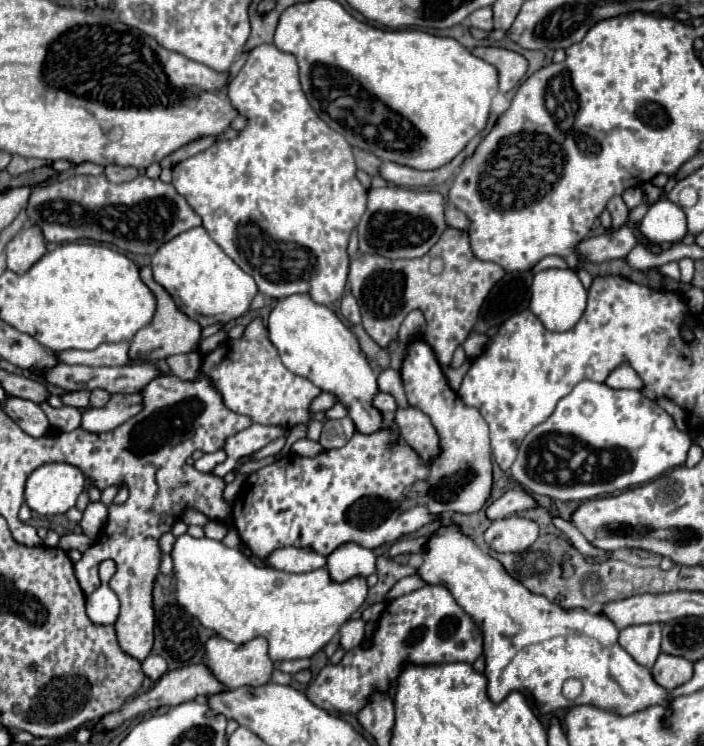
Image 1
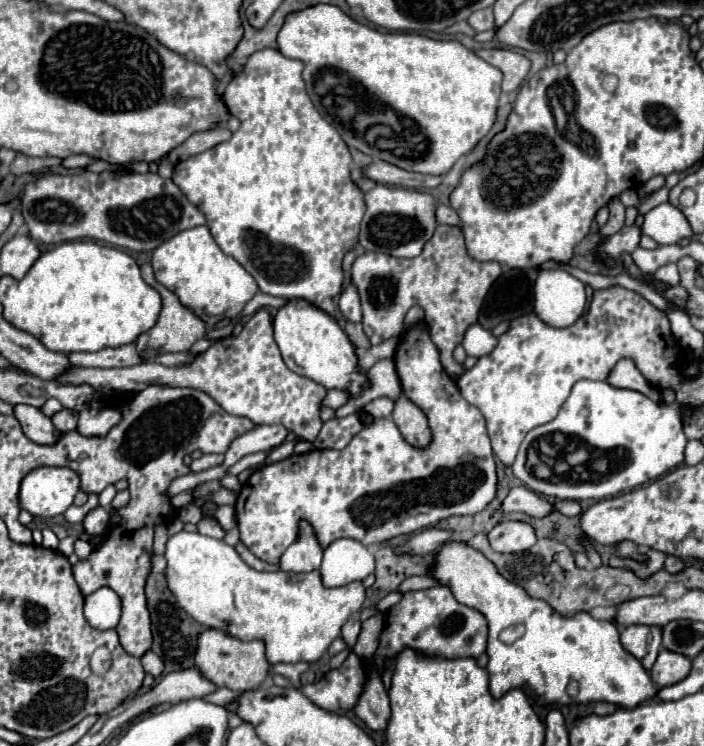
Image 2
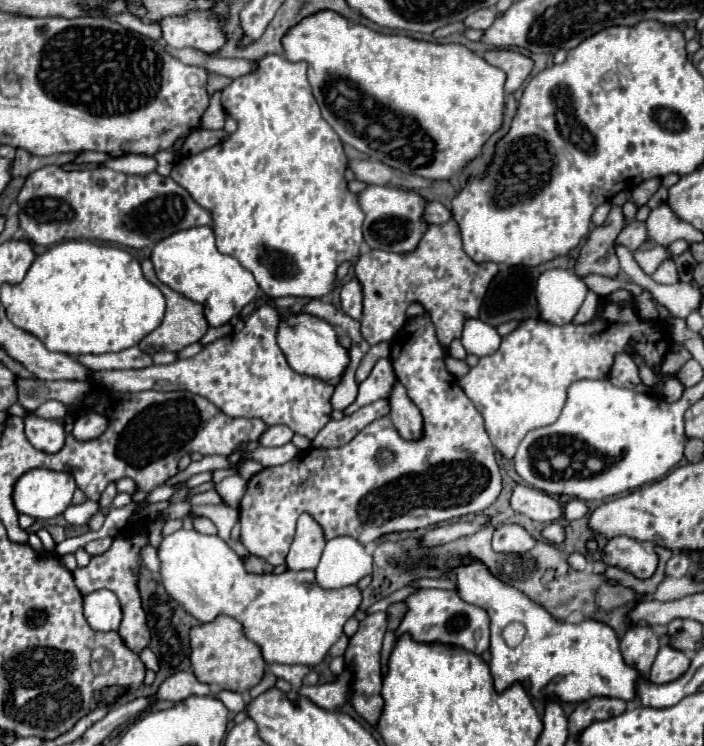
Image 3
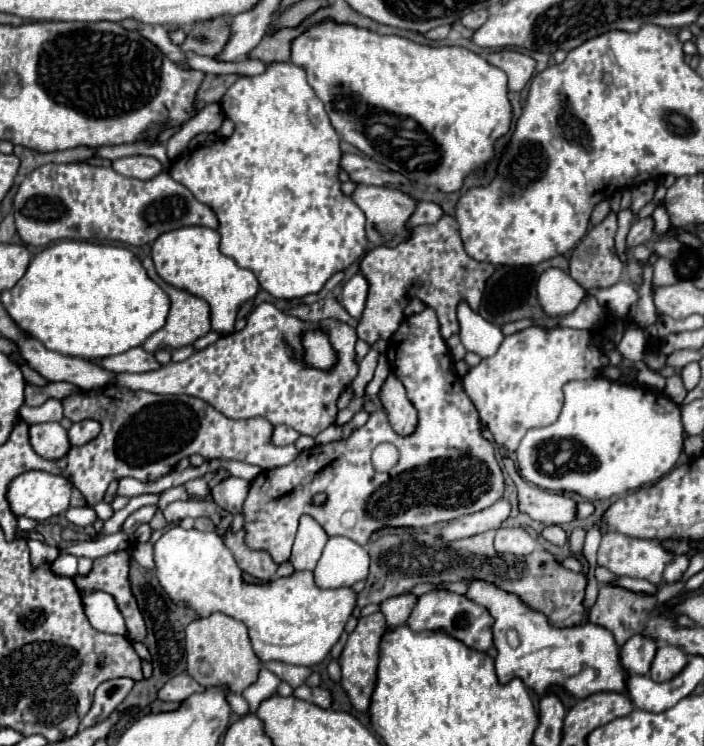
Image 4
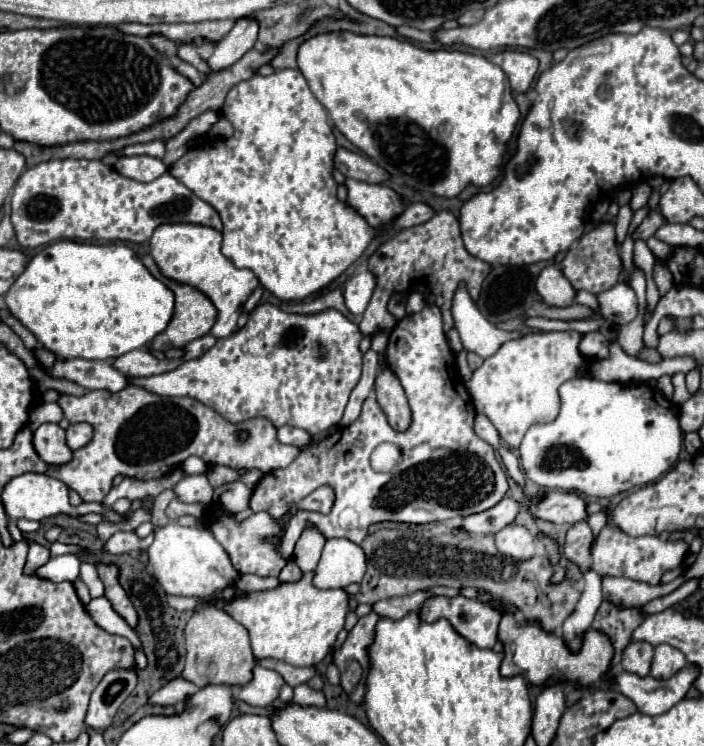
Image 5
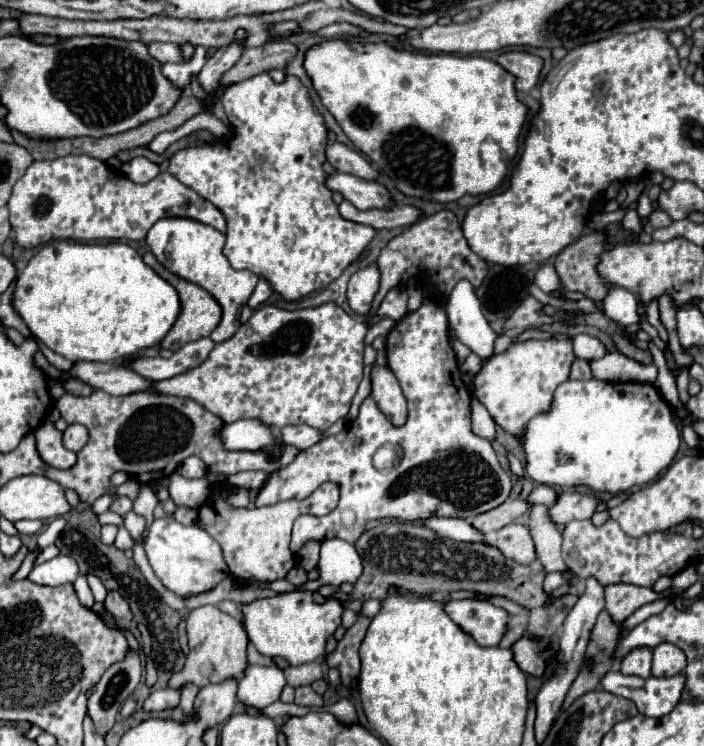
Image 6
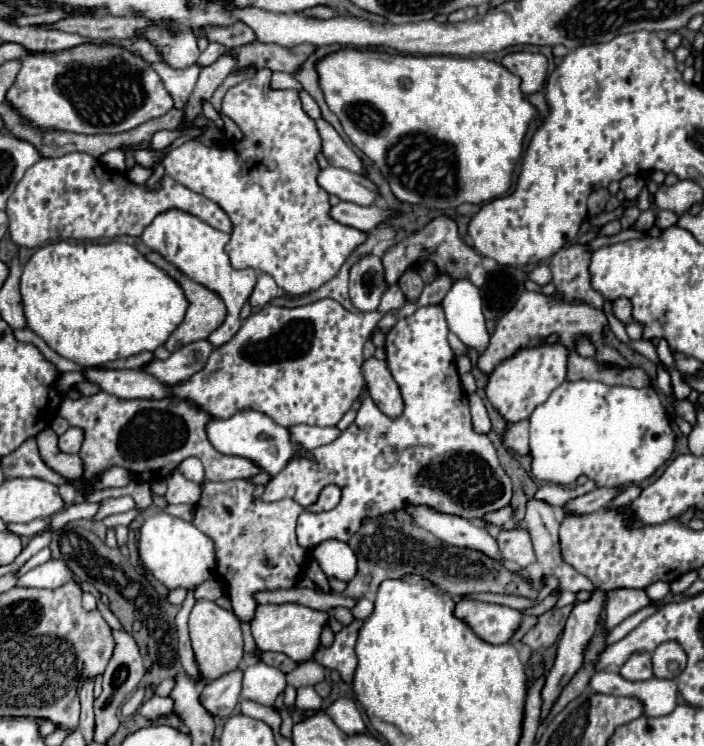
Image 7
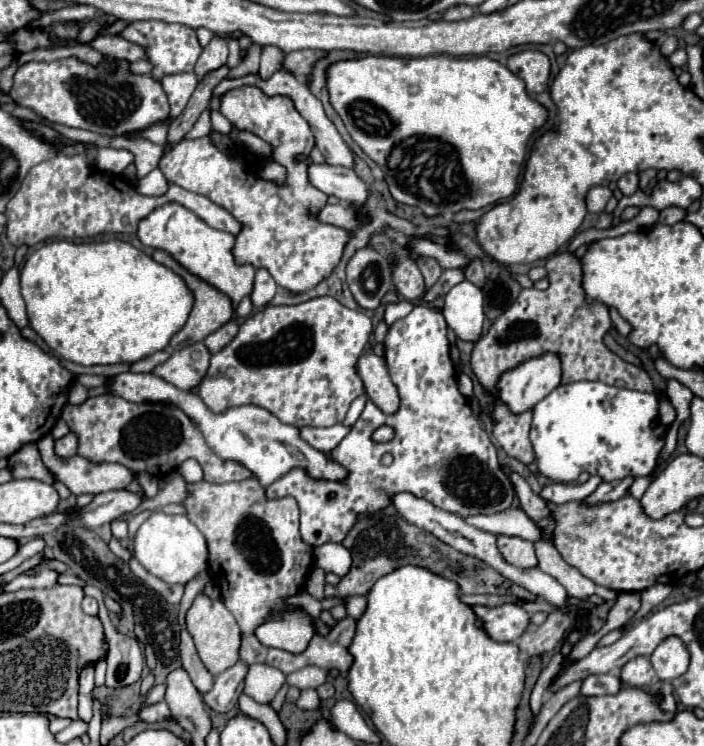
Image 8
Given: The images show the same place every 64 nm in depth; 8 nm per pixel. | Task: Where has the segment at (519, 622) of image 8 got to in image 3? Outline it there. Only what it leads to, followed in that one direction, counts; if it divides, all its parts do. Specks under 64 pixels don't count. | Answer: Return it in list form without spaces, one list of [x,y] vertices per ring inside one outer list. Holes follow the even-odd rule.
[[[418,590],[410,594],[406,600],[406,614],[396,630],[396,638],[402,634],[410,634],[412,640],[422,644],[446,644],[458,646],[474,654],[482,654],[490,646],[490,630],[488,630],[488,614],[458,598],[454,590]]]

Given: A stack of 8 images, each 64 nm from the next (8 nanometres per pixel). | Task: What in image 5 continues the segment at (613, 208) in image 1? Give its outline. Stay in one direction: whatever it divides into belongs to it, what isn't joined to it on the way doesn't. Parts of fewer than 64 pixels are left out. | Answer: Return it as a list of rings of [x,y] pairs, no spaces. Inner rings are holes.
[[[602,222],[588,234],[584,234],[578,242],[572,244],[566,258],[560,264],[562,274],[572,282],[576,290],[588,290],[592,294],[604,292],[612,288],[616,282],[620,282],[620,268],[622,268],[622,260],[614,240],[614,222]]]

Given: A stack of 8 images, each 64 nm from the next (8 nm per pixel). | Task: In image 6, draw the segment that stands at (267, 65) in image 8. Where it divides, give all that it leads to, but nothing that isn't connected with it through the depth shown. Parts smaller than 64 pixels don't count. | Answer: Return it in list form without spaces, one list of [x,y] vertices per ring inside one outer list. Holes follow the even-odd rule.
[[[258,74],[258,76],[252,76],[240,84],[234,84],[230,86],[226,92],[224,92],[224,98],[222,98],[222,104],[224,104],[224,112],[230,120],[230,124],[234,126],[234,138],[228,140],[226,144],[205,144],[201,146],[194,146],[194,148],[184,148],[184,150],[178,150],[172,158],[170,158],[170,168],[168,172],[172,176],[176,176],[182,184],[186,184],[188,188],[192,188],[194,192],[198,192],[202,198],[206,198],[208,202],[212,202],[224,216],[226,216],[226,224],[228,224],[228,230],[226,230],[226,244],[224,244],[224,256],[230,260],[232,268],[236,270],[250,270],[254,274],[258,274],[260,278],[264,278],[270,288],[274,292],[278,292],[282,298],[286,300],[300,300],[320,288],[326,288],[330,282],[334,282],[344,270],[346,266],[350,266],[362,252],[364,248],[370,244],[370,240],[374,238],[374,228],[366,226],[366,224],[358,224],[358,222],[352,222],[352,220],[346,220],[340,210],[338,210],[338,204],[334,204],[332,200],[332,190],[326,186],[326,178],[328,174],[324,172],[324,164],[328,162],[326,158],[326,148],[328,148],[328,126],[324,122],[324,116],[318,112],[318,108],[314,106],[312,102],[312,96],[310,96],[310,90],[302,84],[300,78],[296,76],[290,76],[286,74],[282,82],[274,82],[268,74]]]

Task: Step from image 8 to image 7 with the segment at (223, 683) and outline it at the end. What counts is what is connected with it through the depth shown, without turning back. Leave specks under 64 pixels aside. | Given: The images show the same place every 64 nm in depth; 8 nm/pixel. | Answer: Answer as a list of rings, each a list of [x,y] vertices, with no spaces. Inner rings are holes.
[[[242,670],[228,672],[226,676],[212,680],[204,686],[200,702],[206,708],[208,714],[212,716],[230,716],[234,706],[238,704],[240,698],[240,688],[242,688]]]

